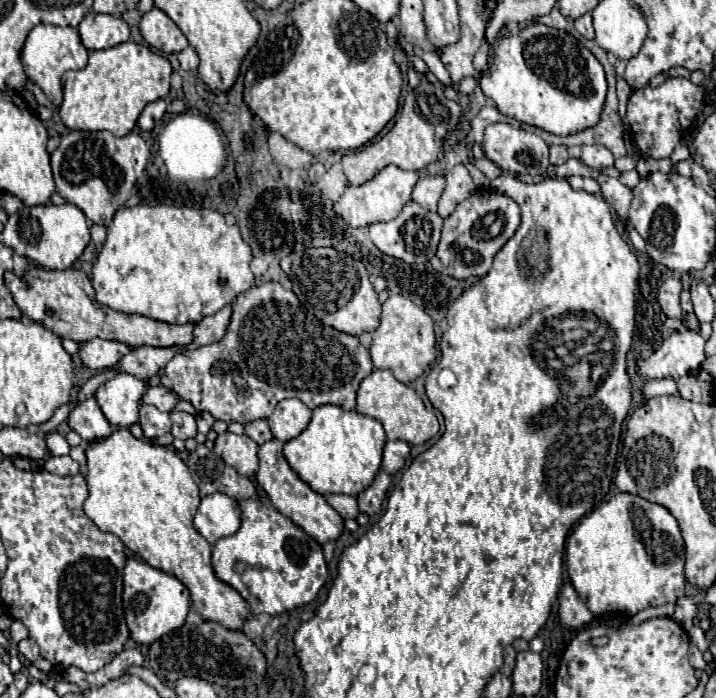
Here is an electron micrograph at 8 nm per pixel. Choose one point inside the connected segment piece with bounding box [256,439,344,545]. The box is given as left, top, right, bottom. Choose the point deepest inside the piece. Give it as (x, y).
(289, 494)

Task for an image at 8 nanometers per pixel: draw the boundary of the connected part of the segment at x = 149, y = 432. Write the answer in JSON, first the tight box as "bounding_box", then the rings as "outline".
{"bounding_box":[140,405,172,439],"outline":[[[140,405],[140,427],[148,439],[156,439],[170,431],[170,427],[172,427],[170,415],[160,413],[152,405]]]}

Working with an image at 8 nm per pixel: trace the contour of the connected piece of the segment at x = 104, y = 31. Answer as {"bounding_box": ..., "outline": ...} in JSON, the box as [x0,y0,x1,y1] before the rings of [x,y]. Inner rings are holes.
{"bounding_box":[78,13,130,51],"outline":[[[88,13],[78,25],[78,33],[88,51],[108,49],[130,39],[130,27],[120,17],[100,13]]]}

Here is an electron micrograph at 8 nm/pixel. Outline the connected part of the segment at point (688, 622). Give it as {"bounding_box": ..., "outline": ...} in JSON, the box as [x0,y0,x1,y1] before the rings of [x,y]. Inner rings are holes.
{"bounding_box":[672,597,700,629],"outline":[[[680,597],[676,601],[676,609],[674,609],[674,615],[672,619],[682,627],[682,629],[690,629],[694,625],[694,619],[698,615],[698,605],[700,605],[700,597]]]}

